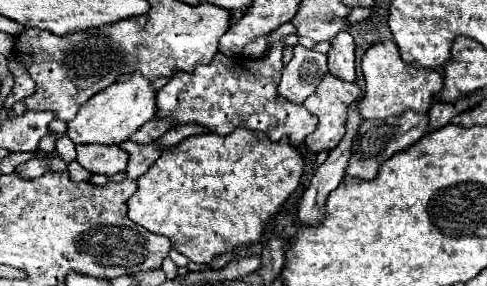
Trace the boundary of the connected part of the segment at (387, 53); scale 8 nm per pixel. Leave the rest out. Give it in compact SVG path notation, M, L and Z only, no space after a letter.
M382 40L374 44L362 58L362 72L366 78L366 94L358 102L358 110L364 120L384 120L388 116L402 116L406 110L416 110L426 114L432 106L434 96L442 90L444 80L440 72L428 68L408 66L392 40Z

